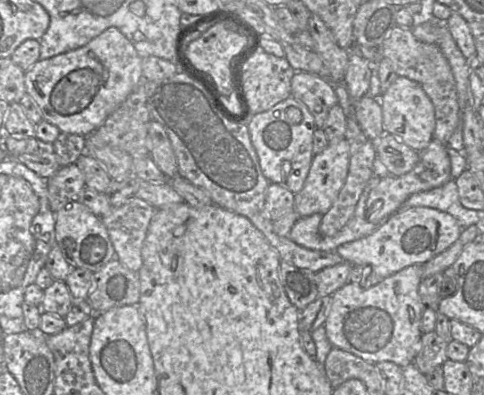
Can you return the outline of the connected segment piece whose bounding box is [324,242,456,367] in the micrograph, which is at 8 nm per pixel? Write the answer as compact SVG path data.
M456 242L448 249L436 255L423 264L408 266L397 273L390 275L378 284L367 289L357 283L348 283L331 295L331 306L324 322L326 336L332 347L349 352L367 362L393 362L401 367L412 363L421 349L421 319L424 312L424 304L419 295L419 284L426 265L441 262L447 257L442 257L450 251Z

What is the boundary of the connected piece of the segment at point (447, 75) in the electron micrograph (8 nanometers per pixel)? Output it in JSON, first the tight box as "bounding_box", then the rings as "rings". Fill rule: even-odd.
{"bounding_box":[359,26,460,144],"rings":[[[396,26],[390,36],[375,50],[359,50],[359,54],[370,63],[388,60],[392,70],[420,84],[432,101],[435,109],[435,129],[433,140],[442,144],[448,141],[454,132],[460,115],[457,88],[450,64],[441,49],[434,43],[425,43],[417,39],[410,28]]]}

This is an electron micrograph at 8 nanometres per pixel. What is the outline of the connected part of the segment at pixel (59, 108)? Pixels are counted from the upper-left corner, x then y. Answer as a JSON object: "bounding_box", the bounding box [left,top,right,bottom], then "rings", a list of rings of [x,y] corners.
{"bounding_box":[25,27,143,136],"rings":[[[109,27],[82,47],[38,60],[25,72],[26,95],[39,108],[42,120],[57,126],[62,133],[88,136],[103,124],[141,82],[142,61],[143,57],[132,42],[118,28]]]}

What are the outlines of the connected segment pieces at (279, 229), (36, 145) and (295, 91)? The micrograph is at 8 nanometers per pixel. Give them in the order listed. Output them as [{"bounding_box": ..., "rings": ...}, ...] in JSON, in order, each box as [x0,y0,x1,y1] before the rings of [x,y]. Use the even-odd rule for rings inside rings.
[{"bounding_box":[273,139,350,237],"rings":[[[346,139],[329,141],[327,147],[314,155],[303,188],[295,194],[294,210],[286,216],[273,221],[275,234],[286,237],[294,224],[303,217],[314,214],[324,215],[331,208],[343,187],[349,168],[350,147]]]},{"bounding_box":[3,136,62,178],"rings":[[[5,136],[3,143],[8,157],[34,171],[42,178],[50,178],[62,167],[52,143],[38,138],[15,138]]]},{"bounding_box":[291,71,339,129],"rings":[[[297,71],[291,80],[291,97],[304,103],[312,112],[317,129],[322,127],[330,109],[339,105],[334,84],[303,71]]]}]

